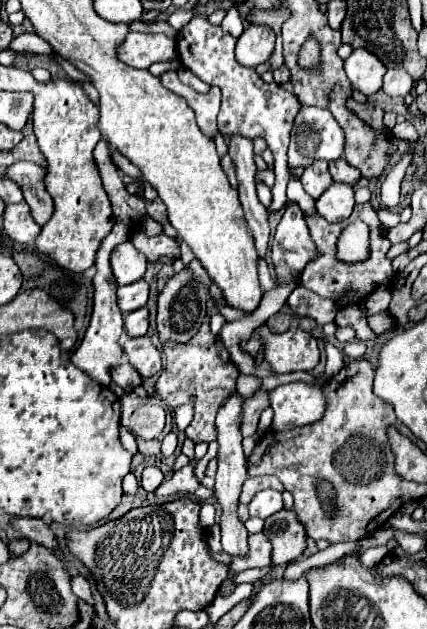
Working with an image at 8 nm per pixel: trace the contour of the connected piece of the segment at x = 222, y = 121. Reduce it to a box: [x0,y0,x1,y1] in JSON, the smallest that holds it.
[176,16,300,212]

